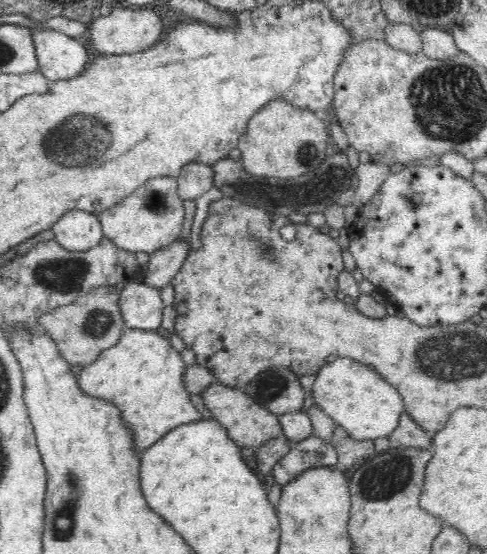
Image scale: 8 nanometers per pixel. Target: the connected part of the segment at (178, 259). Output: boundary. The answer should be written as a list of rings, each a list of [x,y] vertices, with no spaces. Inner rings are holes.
[[[177,240],[166,248],[153,251],[143,270],[141,281],[148,287],[161,290],[180,271],[187,253],[191,250],[188,240]]]

